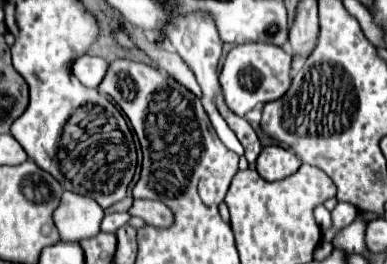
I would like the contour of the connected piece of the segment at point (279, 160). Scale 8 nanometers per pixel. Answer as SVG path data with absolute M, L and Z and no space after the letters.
M279 145L263 147L257 159L257 173L265 181L281 181L283 177L293 175L301 167L301 161L289 151Z

